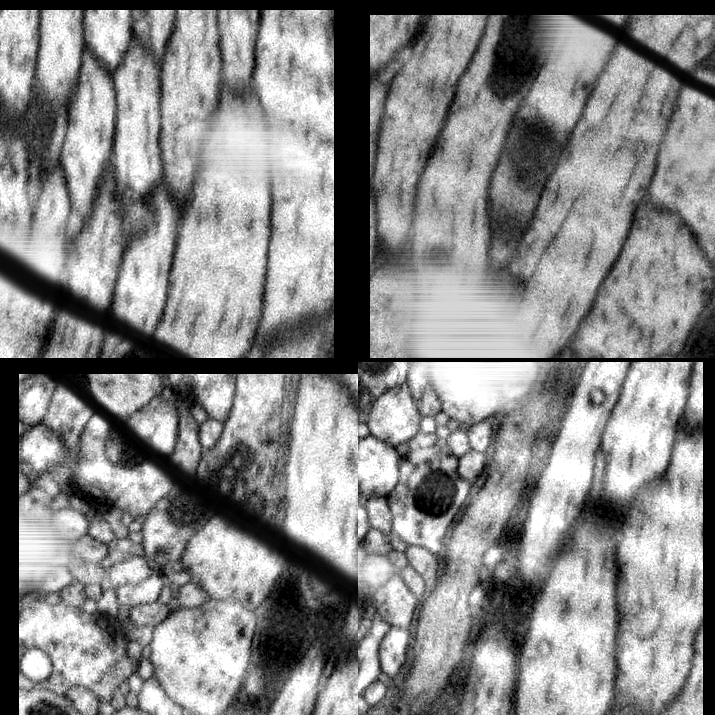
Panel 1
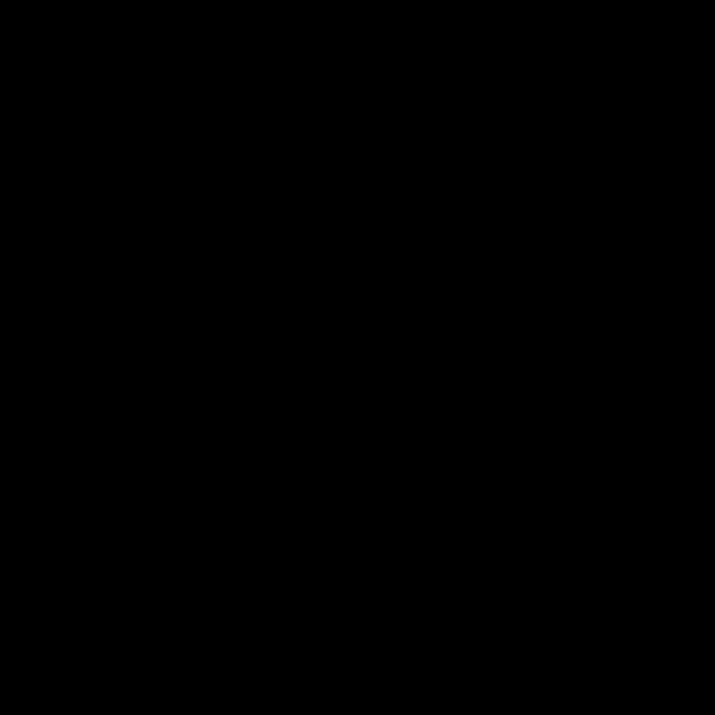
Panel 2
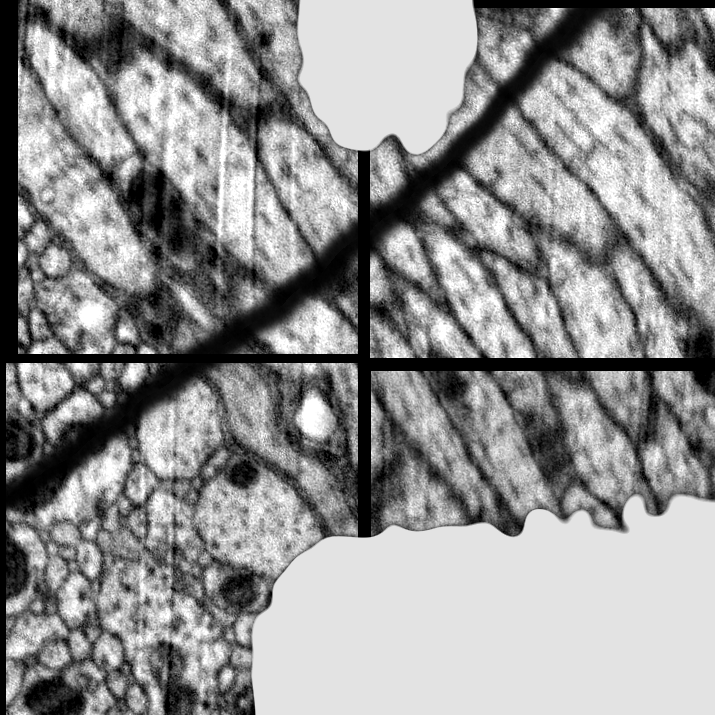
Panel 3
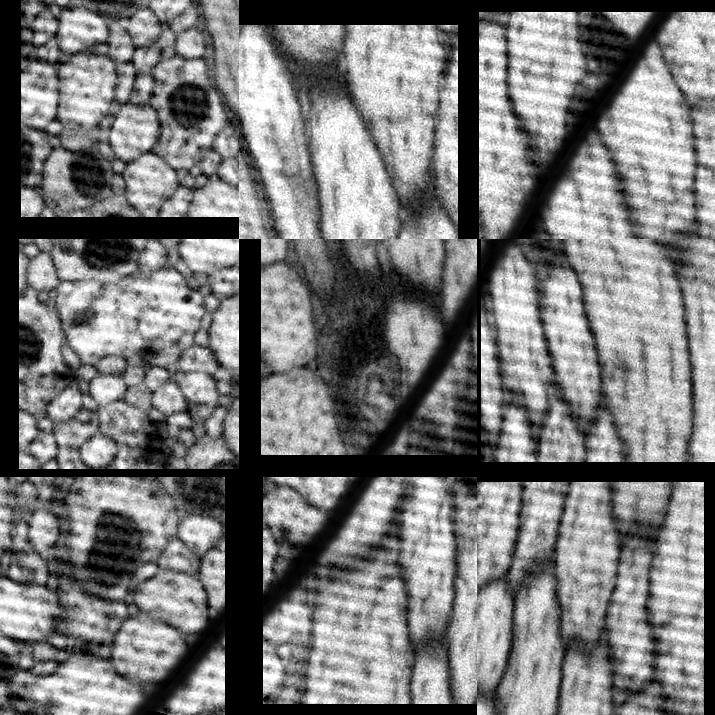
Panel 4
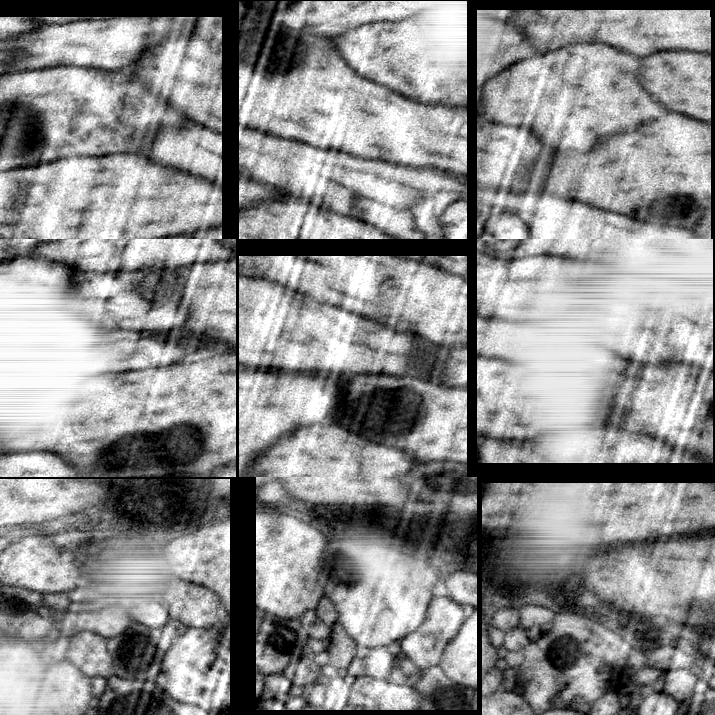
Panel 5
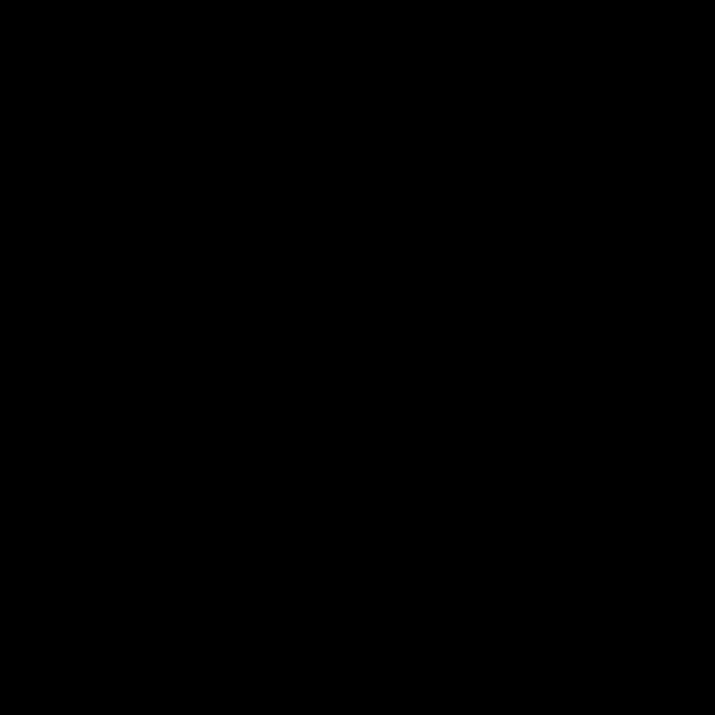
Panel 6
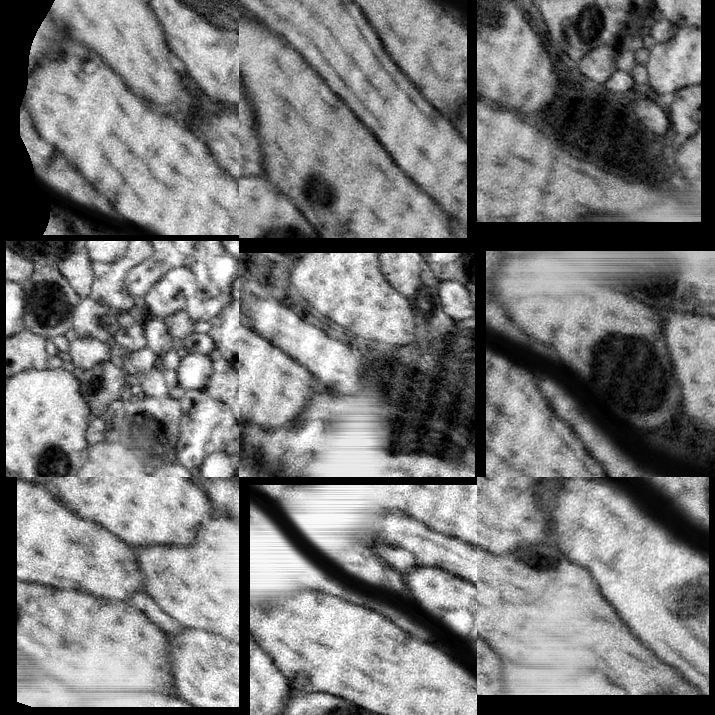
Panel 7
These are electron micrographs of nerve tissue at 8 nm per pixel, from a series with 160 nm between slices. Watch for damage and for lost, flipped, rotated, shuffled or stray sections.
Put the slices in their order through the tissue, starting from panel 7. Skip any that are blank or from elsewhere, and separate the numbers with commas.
7, 5, 1, 4, 3

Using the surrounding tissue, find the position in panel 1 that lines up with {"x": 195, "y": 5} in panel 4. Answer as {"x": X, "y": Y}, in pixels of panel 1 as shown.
{"x": 426, "y": 592}

